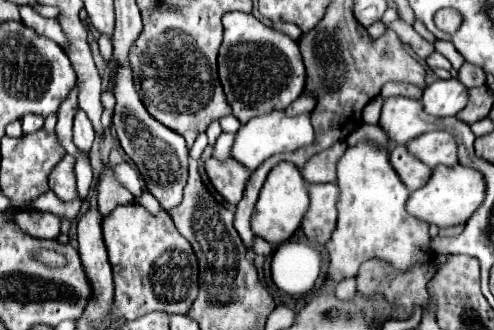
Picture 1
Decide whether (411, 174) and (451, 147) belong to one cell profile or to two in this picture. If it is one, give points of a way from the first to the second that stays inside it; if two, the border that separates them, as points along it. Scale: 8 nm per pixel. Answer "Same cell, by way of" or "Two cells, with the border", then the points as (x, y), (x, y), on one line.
Two cells, with the border (406, 145), (408, 150), (413, 155), (416, 155), (416, 158), (423, 160), (424, 164), (433, 169)

